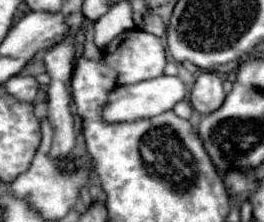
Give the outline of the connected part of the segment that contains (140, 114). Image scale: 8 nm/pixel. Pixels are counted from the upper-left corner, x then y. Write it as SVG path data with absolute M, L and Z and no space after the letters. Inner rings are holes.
M156 77L136 85L116 89L104 107L108 123L124 123L132 119L148 119L172 109L184 99L186 87L178 77Z

